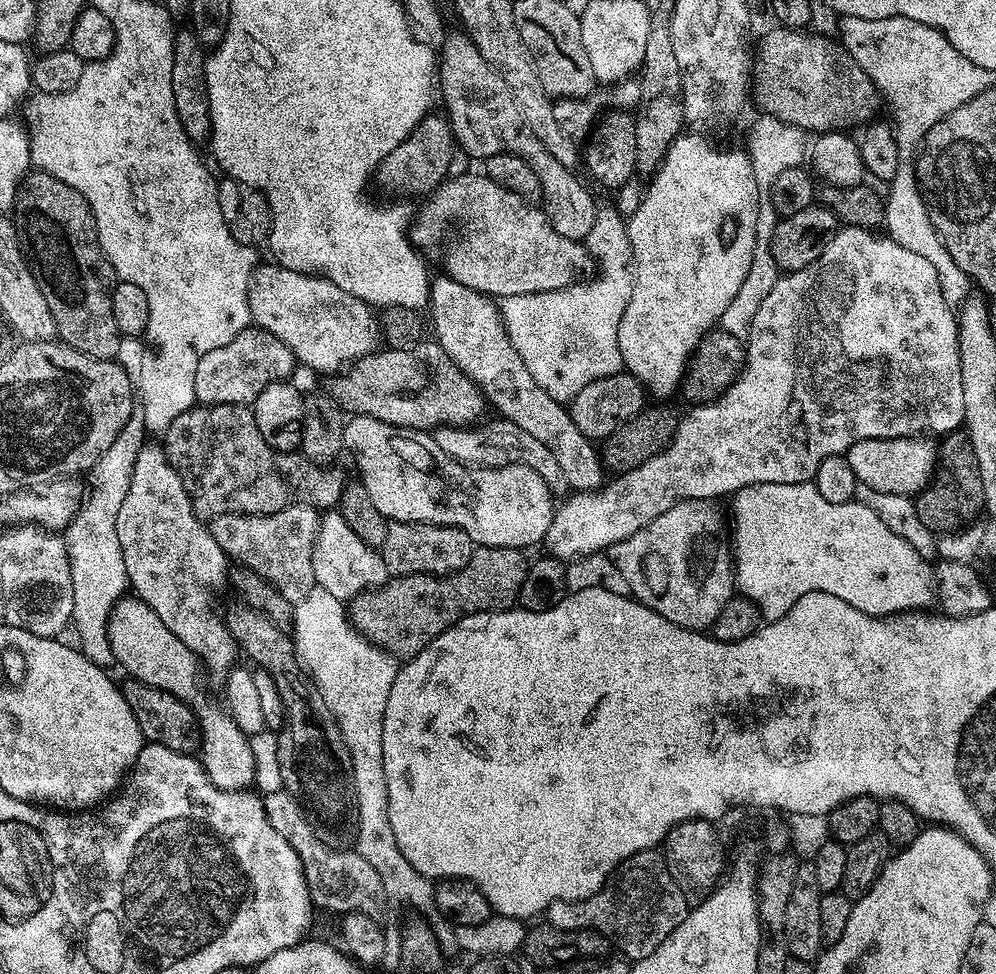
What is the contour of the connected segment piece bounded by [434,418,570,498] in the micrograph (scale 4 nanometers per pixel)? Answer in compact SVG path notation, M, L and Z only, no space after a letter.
M503 418L495 419L490 421L485 428L480 428L481 426L467 428L445 426L435 429L434 435L438 446L442 446L442 450L446 450L446 454L459 464L466 464L473 468L505 468L511 464L521 464L537 472L557 497L567 497L570 489L566 482L566 474L562 474L562 466L558 466L554 454L550 454L550 450L546 450L546 446L542 446L538 438L526 434L522 426L514 426L514 422Z

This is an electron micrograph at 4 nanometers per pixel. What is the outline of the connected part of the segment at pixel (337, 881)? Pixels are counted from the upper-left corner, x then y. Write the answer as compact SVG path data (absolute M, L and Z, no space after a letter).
M286 790L267 793L263 797L266 818L290 846L294 846L294 854L302 862L302 870L306 874L306 886L310 890L310 898L317 909L329 908L339 914L349 912L362 912L365 916L379 917L380 911L386 905L382 878L378 878L378 870L362 858L362 854L355 850L347 852L344 848L331 848L329 841L322 838L305 811L300 806L299 800Z

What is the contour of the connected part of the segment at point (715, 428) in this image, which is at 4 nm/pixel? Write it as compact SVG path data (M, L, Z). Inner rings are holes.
M841 227L836 237L822 250L820 257L810 266L802 270L785 272L774 282L774 290L766 294L758 314L754 314L754 322L750 326L750 334L746 341L744 366L736 381L726 389L717 400L708 404L697 404L689 407L680 417L680 425L674 438L654 458L631 468L629 472L621 472L615 478L596 489L595 492L573 491L563 501L564 504L552 513L550 530L546 530L542 541L543 547L548 547L547 555L557 560L571 562L580 557L592 556L596 552L612 549L615 544L633 536L642 526L654 522L666 510L684 500L707 500L716 502L719 496L727 497L742 491L746 486L755 484L806 484L815 477L819 464L831 455L843 456L854 442L862 442L866 438L902 438L903 436L923 436L925 434L947 434L957 431L964 423L966 401L962 390L962 362L958 334L960 326L953 305L942 298L942 286L938 282L938 274L934 266L922 258L922 254L914 254L906 250L906 246L898 246L887 236L876 230L867 228Z

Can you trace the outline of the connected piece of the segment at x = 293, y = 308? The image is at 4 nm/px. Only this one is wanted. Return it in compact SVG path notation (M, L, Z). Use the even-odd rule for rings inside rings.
M275 262L267 263L261 263L257 267L253 282L248 287L252 324L274 334L276 340L286 342L301 365L305 364L316 372L340 374L363 356L368 356L381 347L380 322L377 313L369 305L354 298L354 294L346 294L342 286L334 286L334 282L324 276L307 276L298 270L286 270Z

